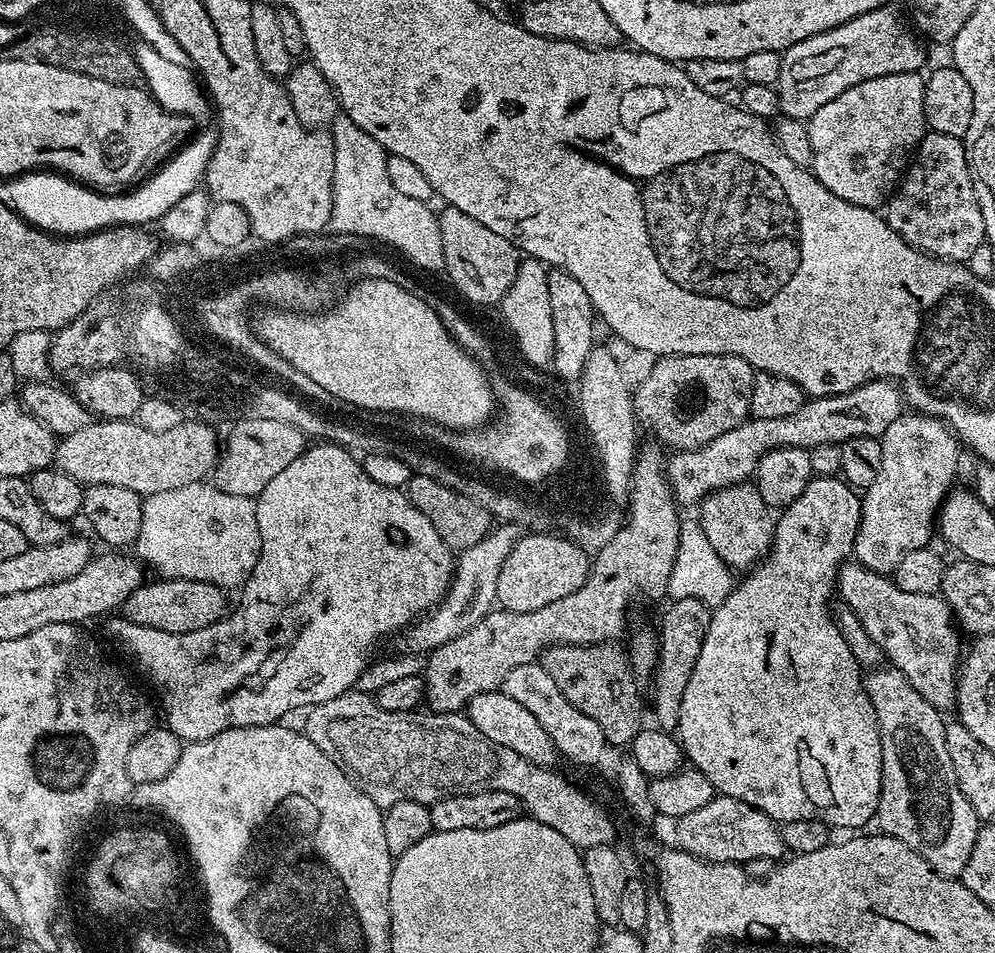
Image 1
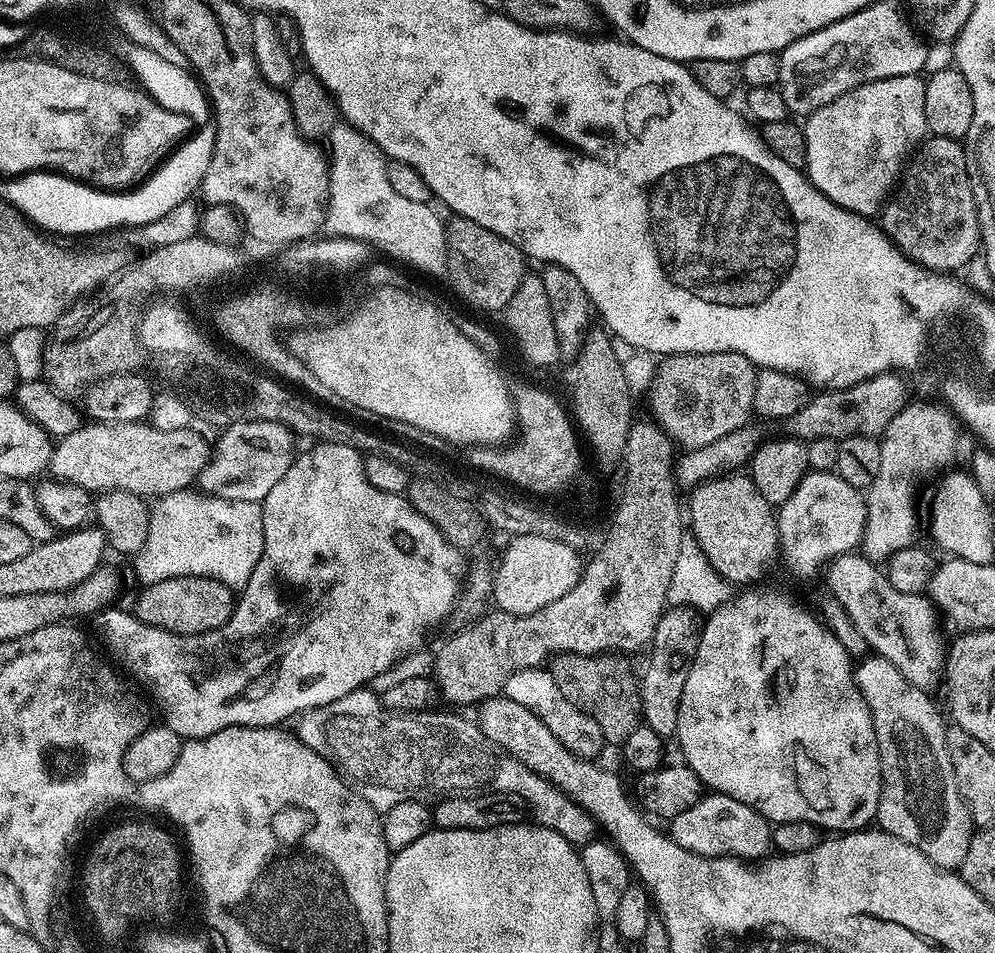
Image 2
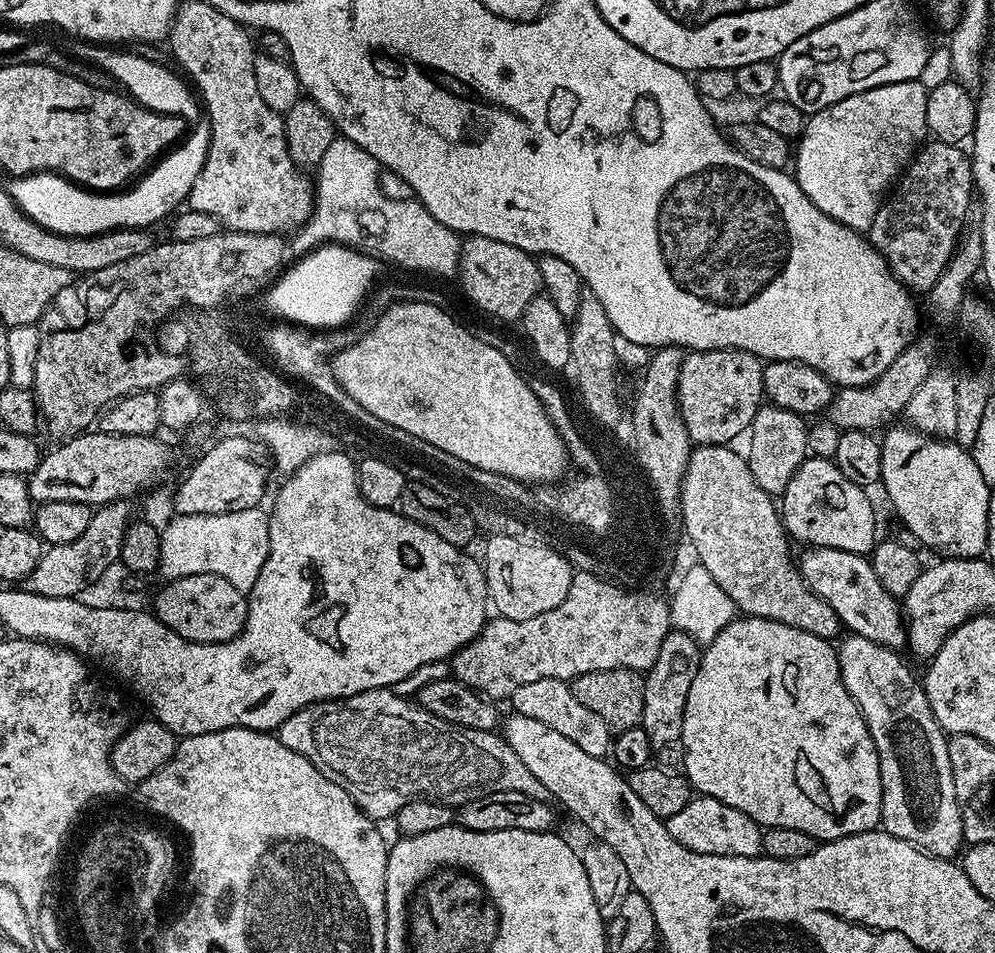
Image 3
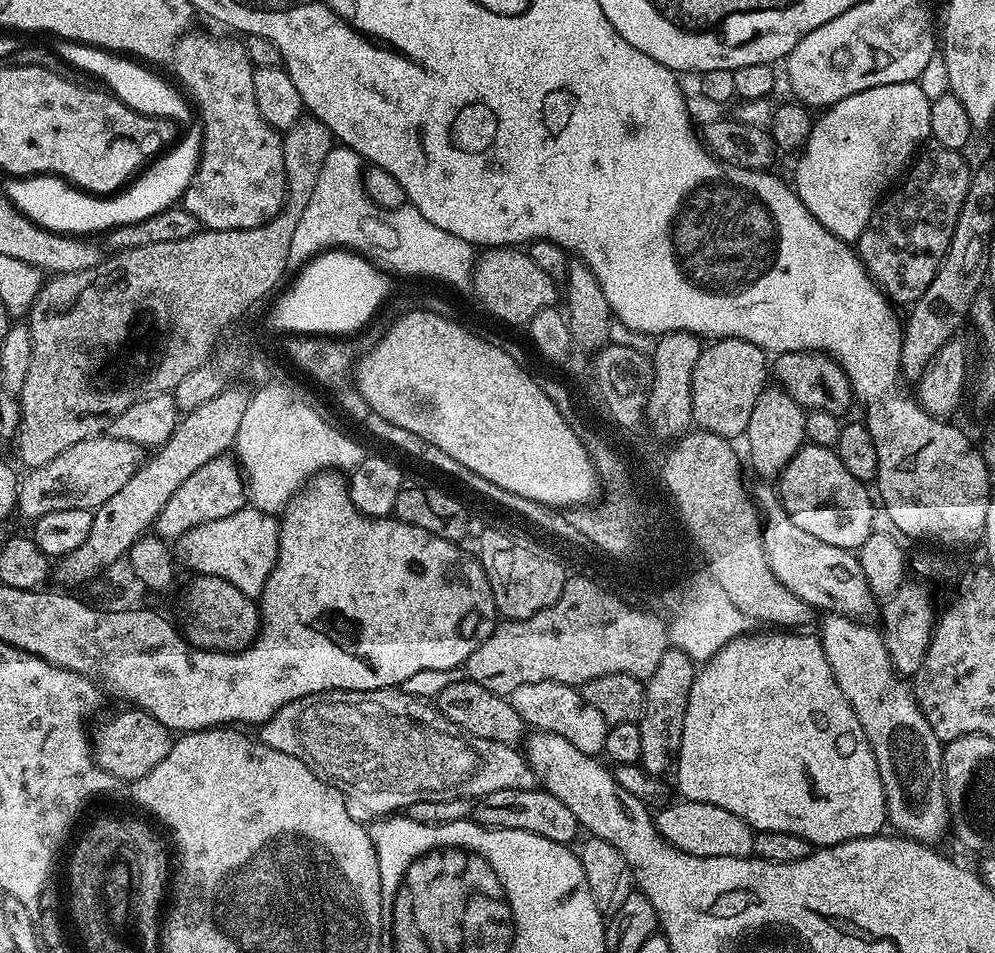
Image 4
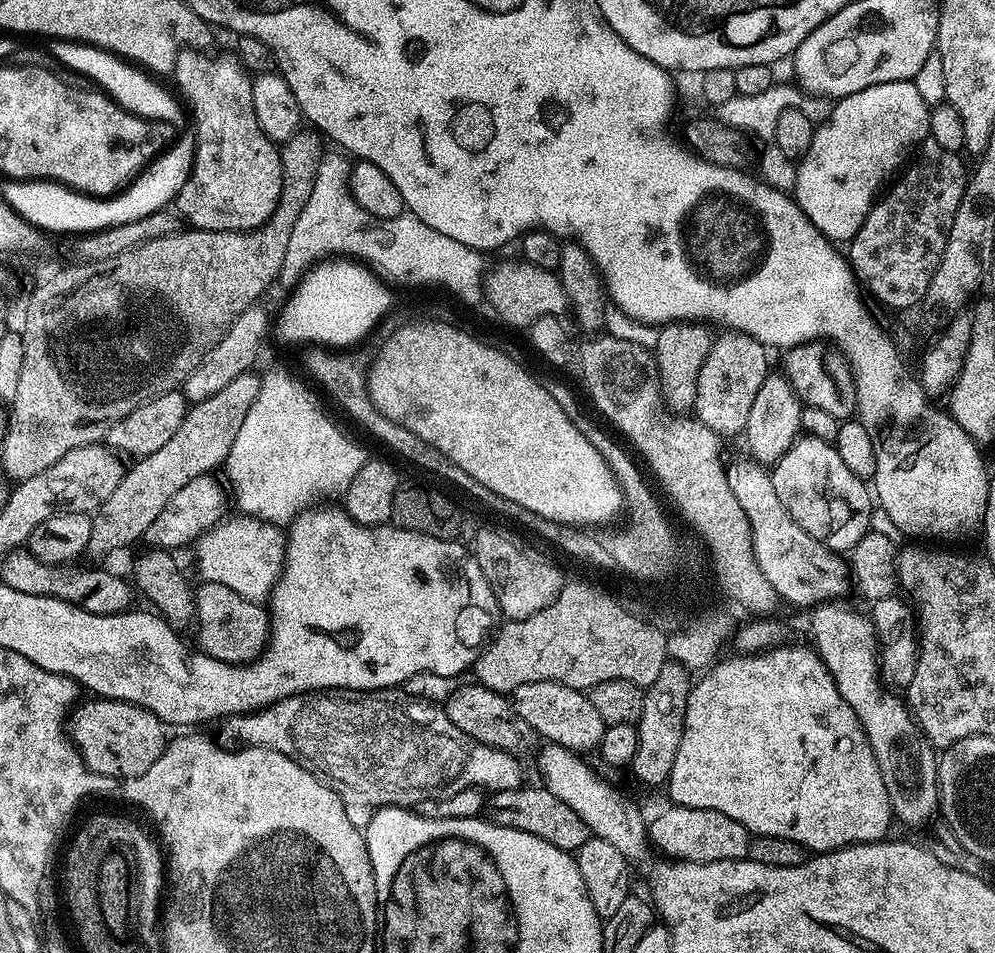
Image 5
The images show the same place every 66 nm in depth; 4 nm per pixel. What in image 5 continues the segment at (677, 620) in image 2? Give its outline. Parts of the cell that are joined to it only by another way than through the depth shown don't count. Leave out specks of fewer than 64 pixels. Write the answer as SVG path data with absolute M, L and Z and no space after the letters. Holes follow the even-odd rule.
M669 662L662 666L658 678L654 678L652 685L644 693L644 705L638 721L636 733L638 734L638 750L634 754L630 765L633 772L648 788L667 785L670 770L674 770L674 758L678 758L678 746L682 746L682 730L686 726L686 706L692 693L693 681L688 680L689 671L680 664Z

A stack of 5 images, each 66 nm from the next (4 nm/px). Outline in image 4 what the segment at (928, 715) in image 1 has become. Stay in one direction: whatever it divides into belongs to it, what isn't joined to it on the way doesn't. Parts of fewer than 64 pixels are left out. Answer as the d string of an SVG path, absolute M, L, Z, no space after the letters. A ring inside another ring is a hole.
M828 614L820 624L819 639L824 646L826 662L830 662L830 670L834 670L834 678L846 694L854 714L858 714L862 730L872 743L874 758L878 762L878 774L882 778L887 823L893 824L899 835L918 840L921 844L935 845L950 828L948 818L948 799L944 793L944 750L942 741L930 730L930 722L922 714L920 705L916 703L916 693L907 679L901 678L892 666L888 647L879 627L871 628L871 623L853 620L851 616Z

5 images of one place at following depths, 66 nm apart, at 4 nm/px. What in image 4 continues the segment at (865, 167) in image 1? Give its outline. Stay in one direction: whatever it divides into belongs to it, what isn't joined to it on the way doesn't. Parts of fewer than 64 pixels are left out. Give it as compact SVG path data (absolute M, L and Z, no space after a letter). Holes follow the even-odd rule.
M916 82L874 86L870 90L850 94L850 98L842 98L837 104L823 109L815 117L810 138L804 143L798 156L800 161L796 164L794 187L806 210L810 210L810 214L814 214L814 218L818 218L818 222L822 222L822 226L826 226L826 230L840 240L859 240L862 230L866 230L870 218L875 214L877 204L893 187L897 177L909 167L921 147L919 144L931 137L931 109L932 101L926 98Z

